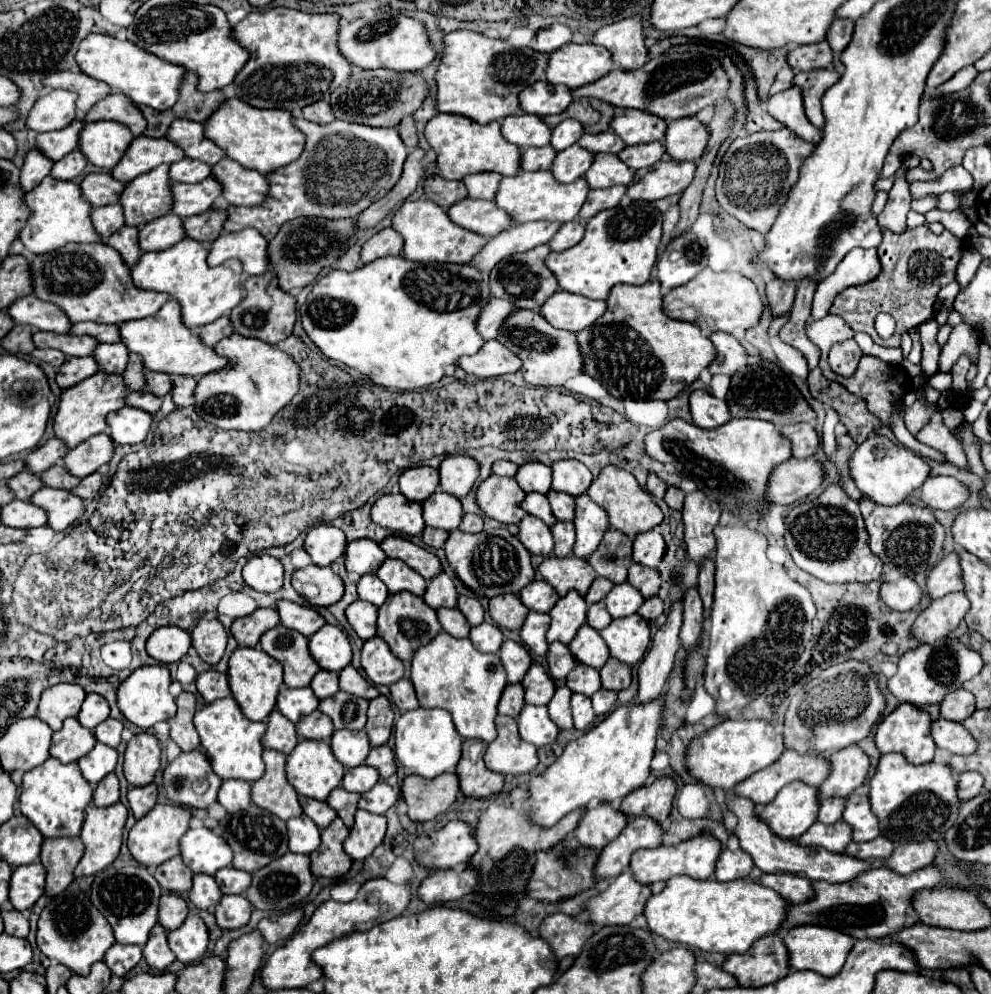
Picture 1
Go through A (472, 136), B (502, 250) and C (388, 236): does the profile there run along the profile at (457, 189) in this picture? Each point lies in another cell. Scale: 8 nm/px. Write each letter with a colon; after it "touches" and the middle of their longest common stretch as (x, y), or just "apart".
A: touches (447, 178)
B: apart
C: apart

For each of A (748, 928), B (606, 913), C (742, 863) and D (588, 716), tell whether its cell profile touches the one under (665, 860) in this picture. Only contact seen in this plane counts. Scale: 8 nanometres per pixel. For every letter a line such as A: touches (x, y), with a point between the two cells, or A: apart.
A: touches (689, 877)
B: touches (636, 879)
C: touches (715, 863)
D: apart

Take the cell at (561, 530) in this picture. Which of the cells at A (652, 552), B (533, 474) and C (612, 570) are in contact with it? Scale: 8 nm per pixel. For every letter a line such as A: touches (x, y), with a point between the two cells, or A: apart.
A: apart
B: apart
C: apart

